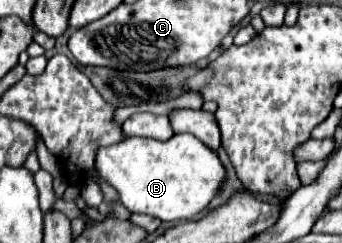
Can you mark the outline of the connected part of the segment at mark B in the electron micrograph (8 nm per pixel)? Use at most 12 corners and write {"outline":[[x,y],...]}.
{"outline":[[191,134],[127,136],[95,168],[129,212],[191,220],[225,178]]}

